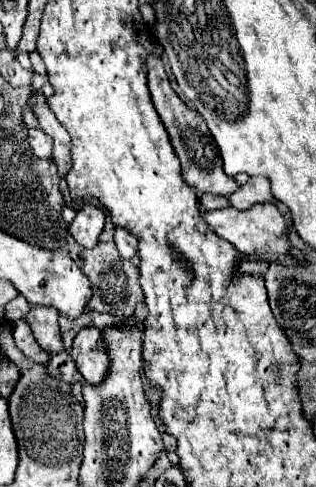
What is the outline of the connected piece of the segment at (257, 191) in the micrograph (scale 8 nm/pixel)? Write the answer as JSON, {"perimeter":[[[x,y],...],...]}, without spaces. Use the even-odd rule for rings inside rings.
{"perimeter":[[[251,177],[235,193],[231,193],[229,199],[231,199],[231,205],[237,209],[251,209],[257,203],[273,201],[271,183],[267,177]]]}

